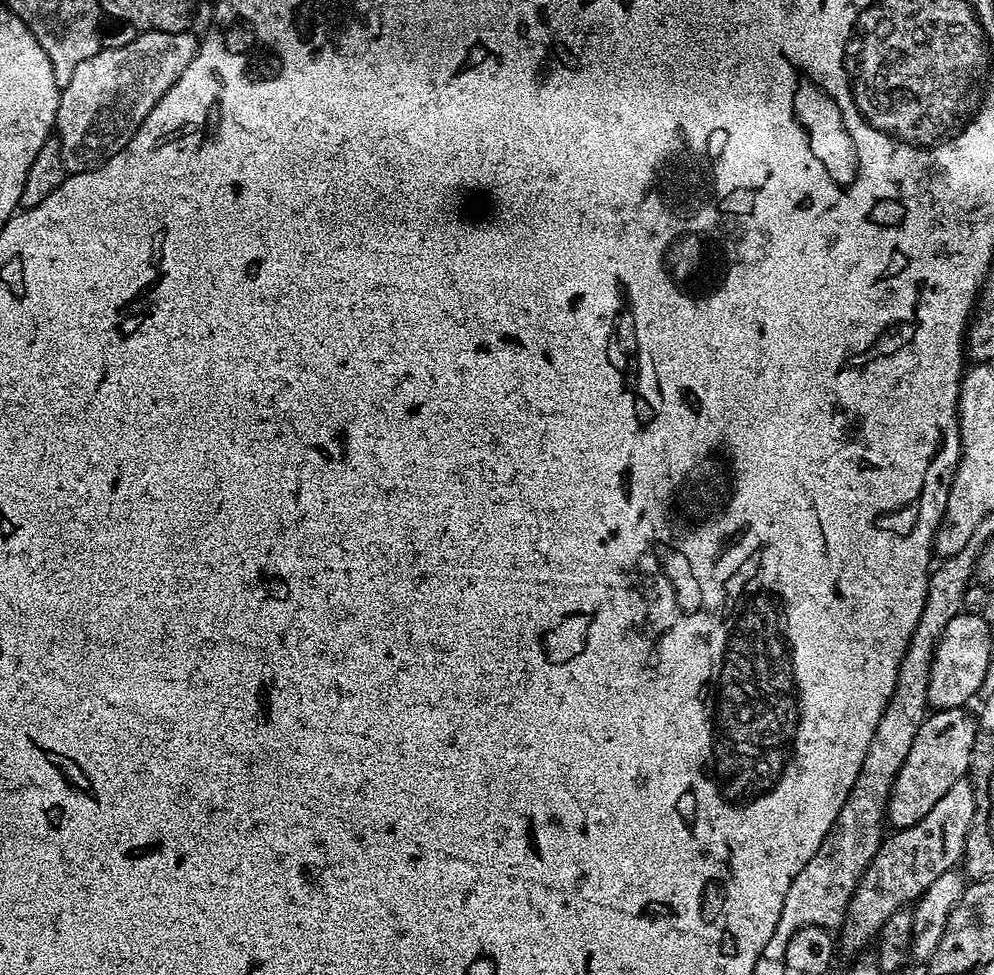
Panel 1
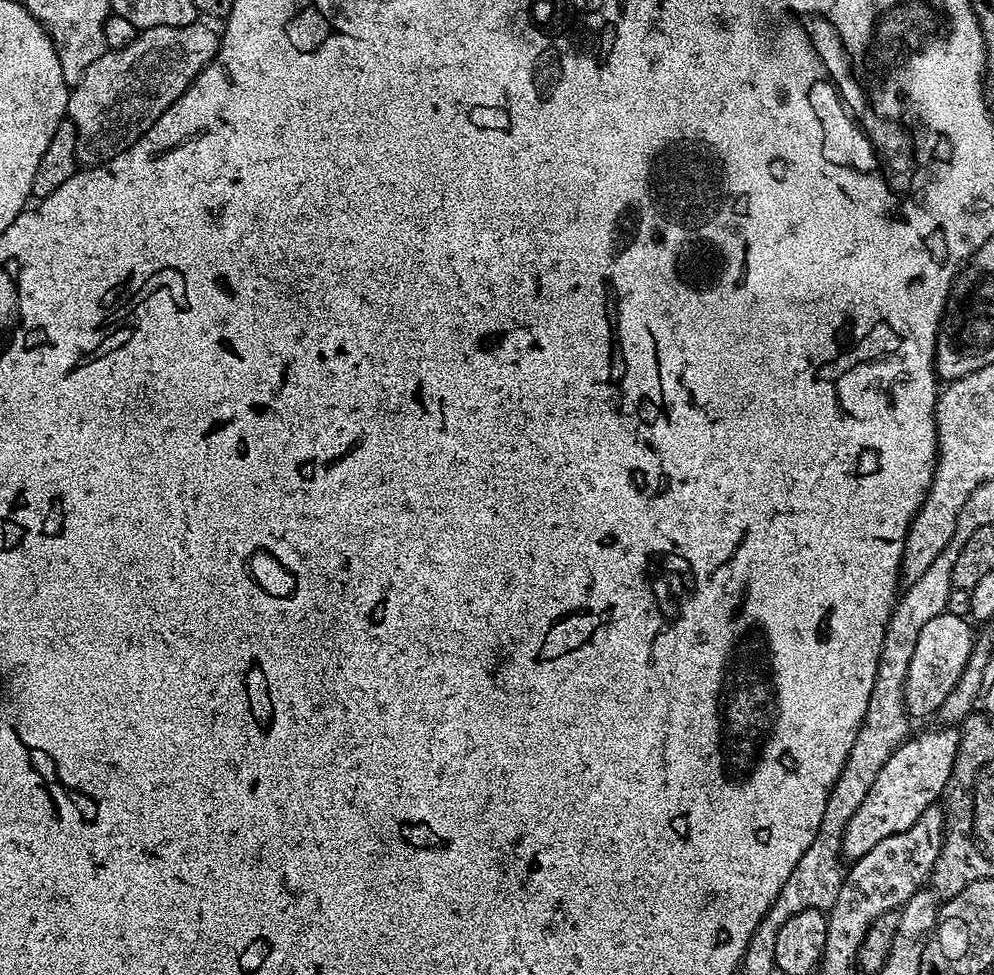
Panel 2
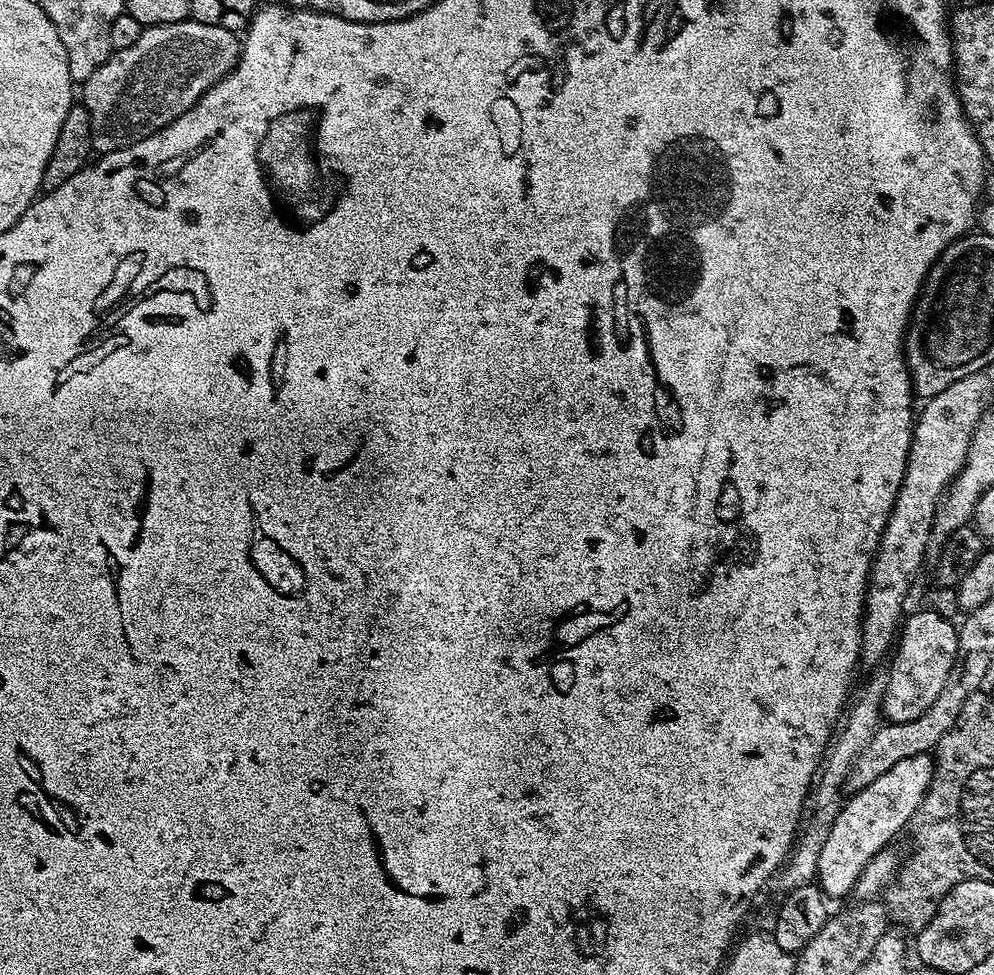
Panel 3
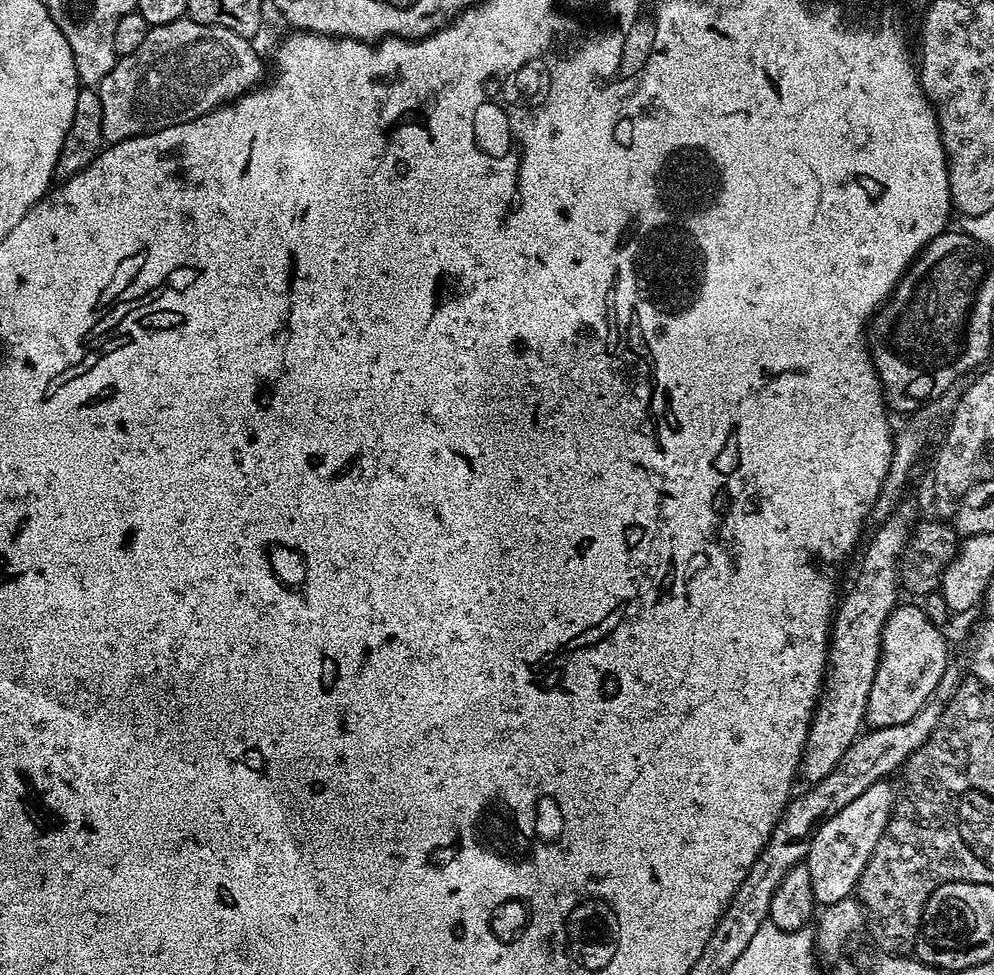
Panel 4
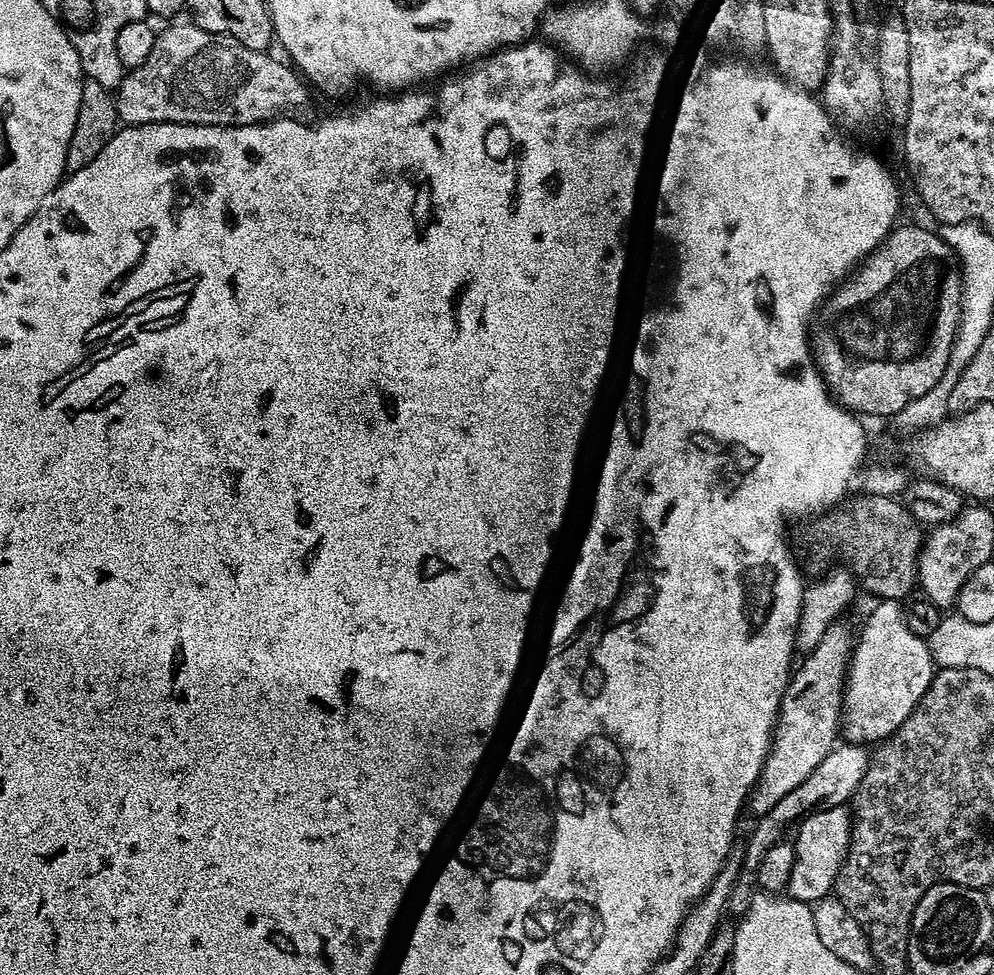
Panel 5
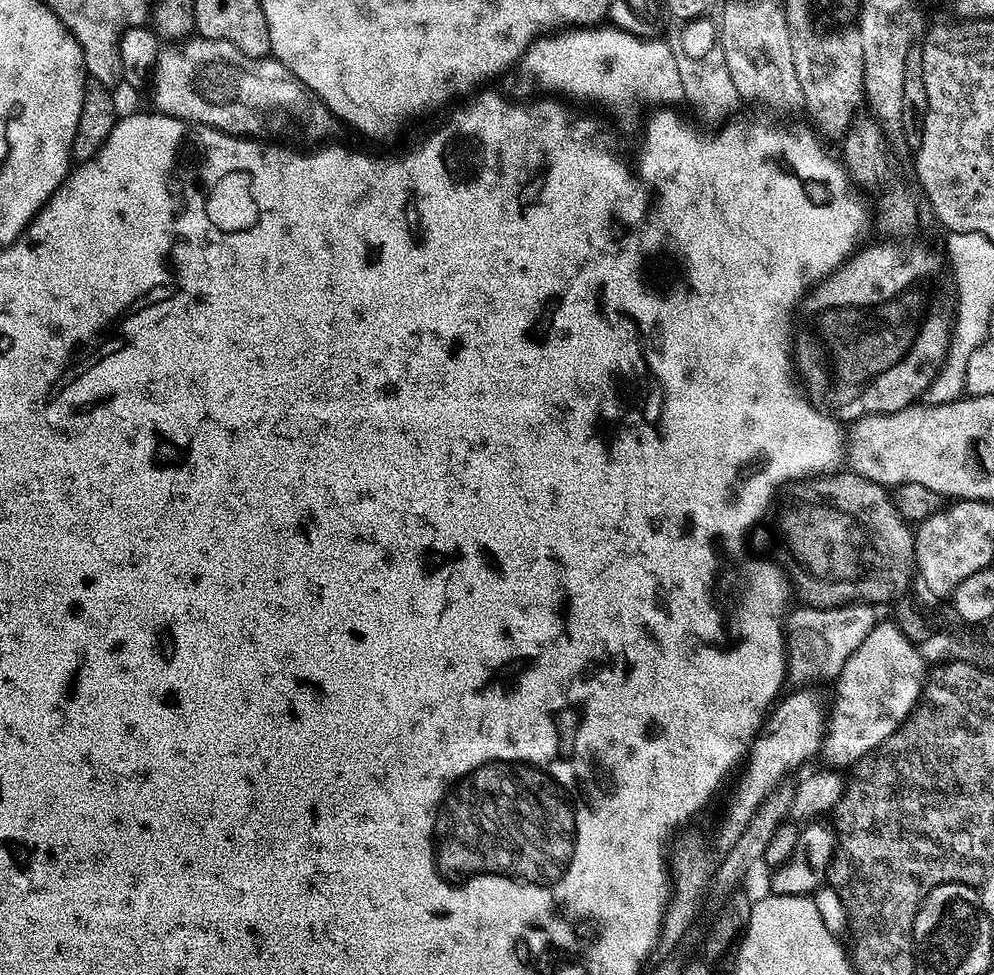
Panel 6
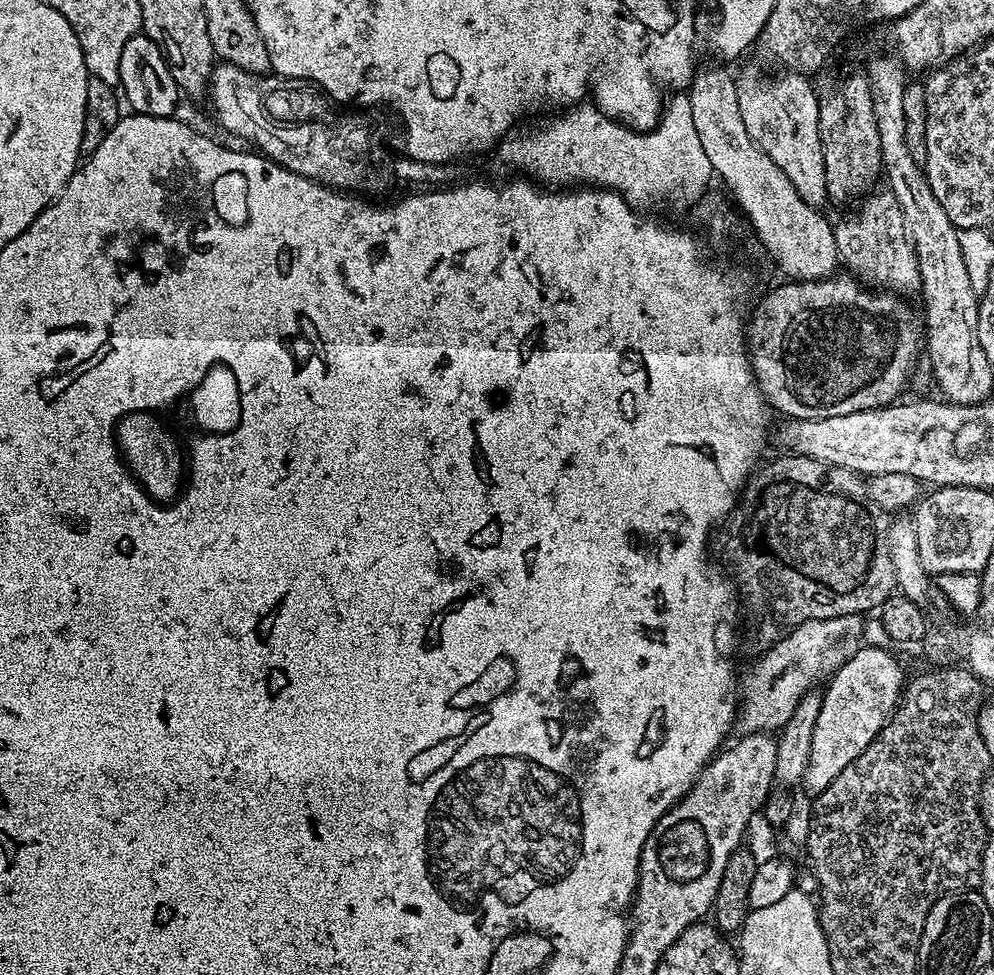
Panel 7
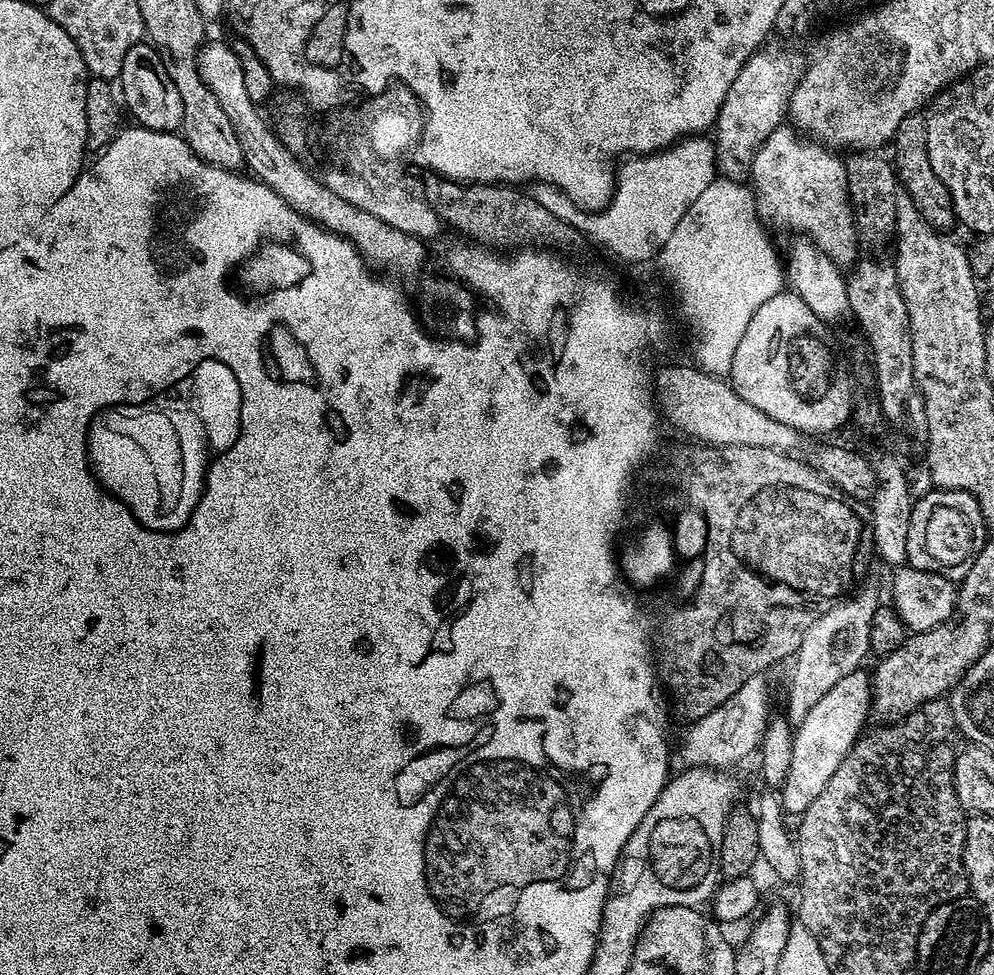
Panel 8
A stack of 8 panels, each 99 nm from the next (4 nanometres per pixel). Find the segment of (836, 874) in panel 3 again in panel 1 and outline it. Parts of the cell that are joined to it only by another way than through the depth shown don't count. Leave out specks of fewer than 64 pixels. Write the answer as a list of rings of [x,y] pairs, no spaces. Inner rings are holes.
[[[941,708],[933,711],[931,715],[925,719],[924,724],[918,730],[918,734],[914,738],[914,746],[910,746],[910,754],[906,758],[906,762],[898,770],[898,774],[892,783],[892,793],[888,796],[886,805],[886,820],[893,825],[893,829],[901,829],[914,826],[916,822],[927,816],[934,804],[954,782],[967,777],[972,767],[972,751],[974,750],[974,742],[978,735],[978,724],[968,710],[964,708]]]

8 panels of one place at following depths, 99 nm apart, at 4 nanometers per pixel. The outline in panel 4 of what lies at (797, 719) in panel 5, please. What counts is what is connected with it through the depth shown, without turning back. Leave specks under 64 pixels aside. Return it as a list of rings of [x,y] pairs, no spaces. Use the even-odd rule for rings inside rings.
[[[901,502],[889,519],[872,532],[872,541],[860,560],[856,581],[845,596],[843,593],[832,617],[824,687],[820,689],[820,698],[808,728],[804,759],[800,761],[800,772],[808,782],[826,778],[865,727],[866,702],[870,698],[870,686],[874,686],[874,674],[878,674],[882,634],[889,614],[898,607],[896,595],[902,592],[901,561],[913,524],[911,506]]]

